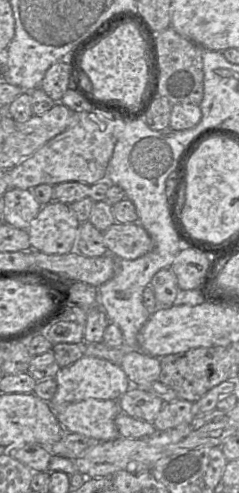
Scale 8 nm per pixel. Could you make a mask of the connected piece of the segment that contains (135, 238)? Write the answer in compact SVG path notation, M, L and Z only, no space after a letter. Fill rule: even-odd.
M115 222L103 232L108 253L115 258L135 260L153 249L153 240L139 223Z

